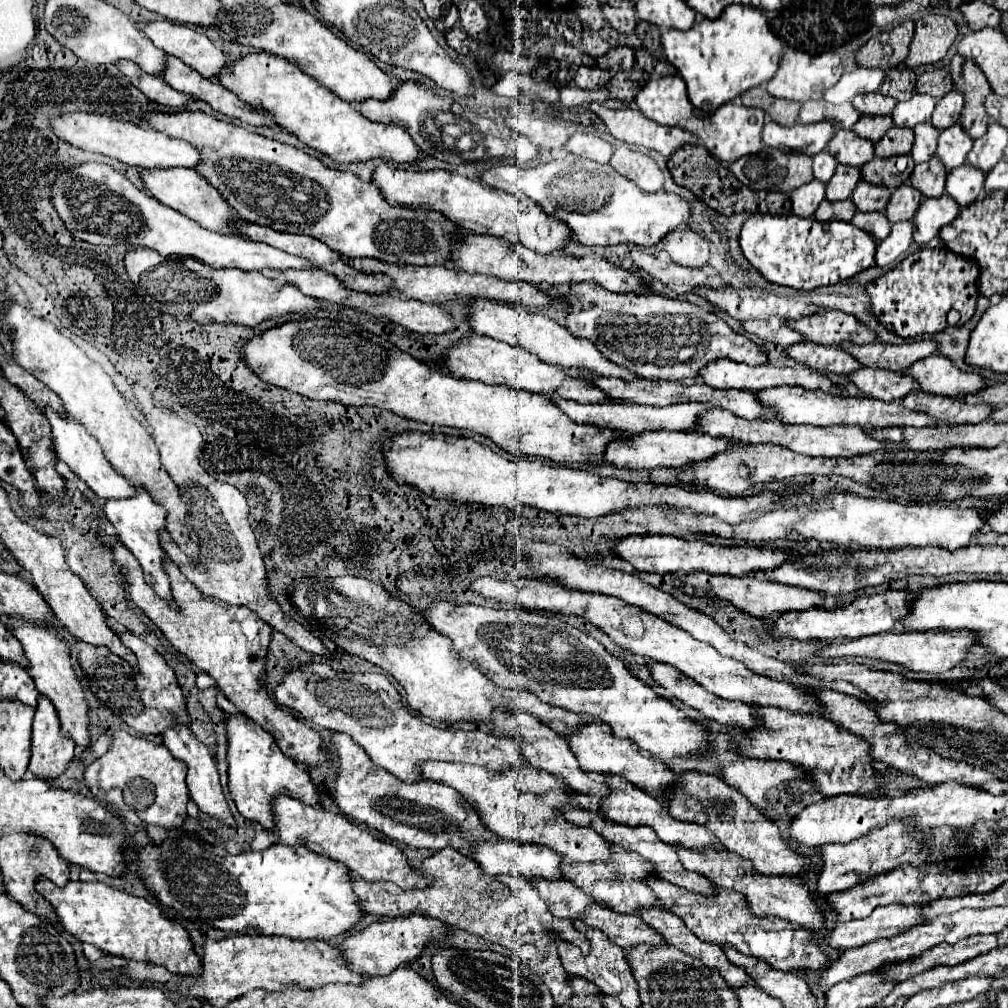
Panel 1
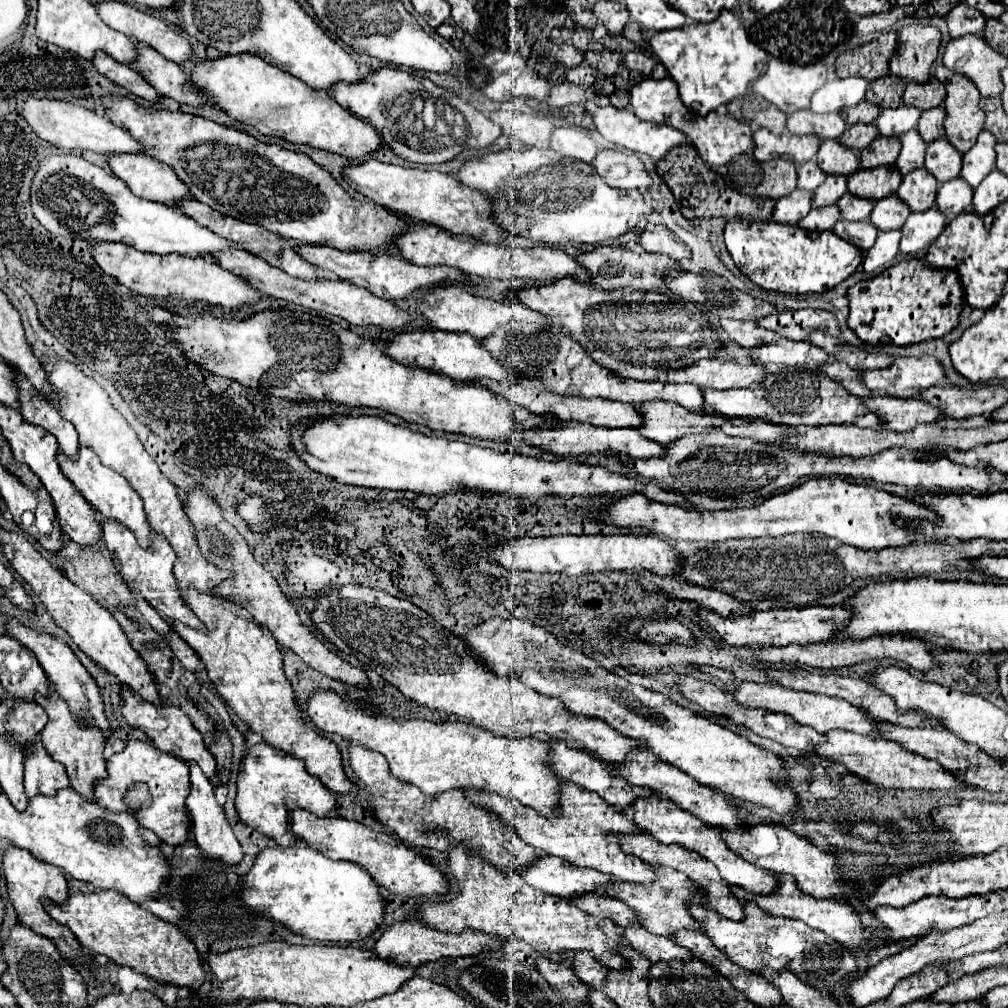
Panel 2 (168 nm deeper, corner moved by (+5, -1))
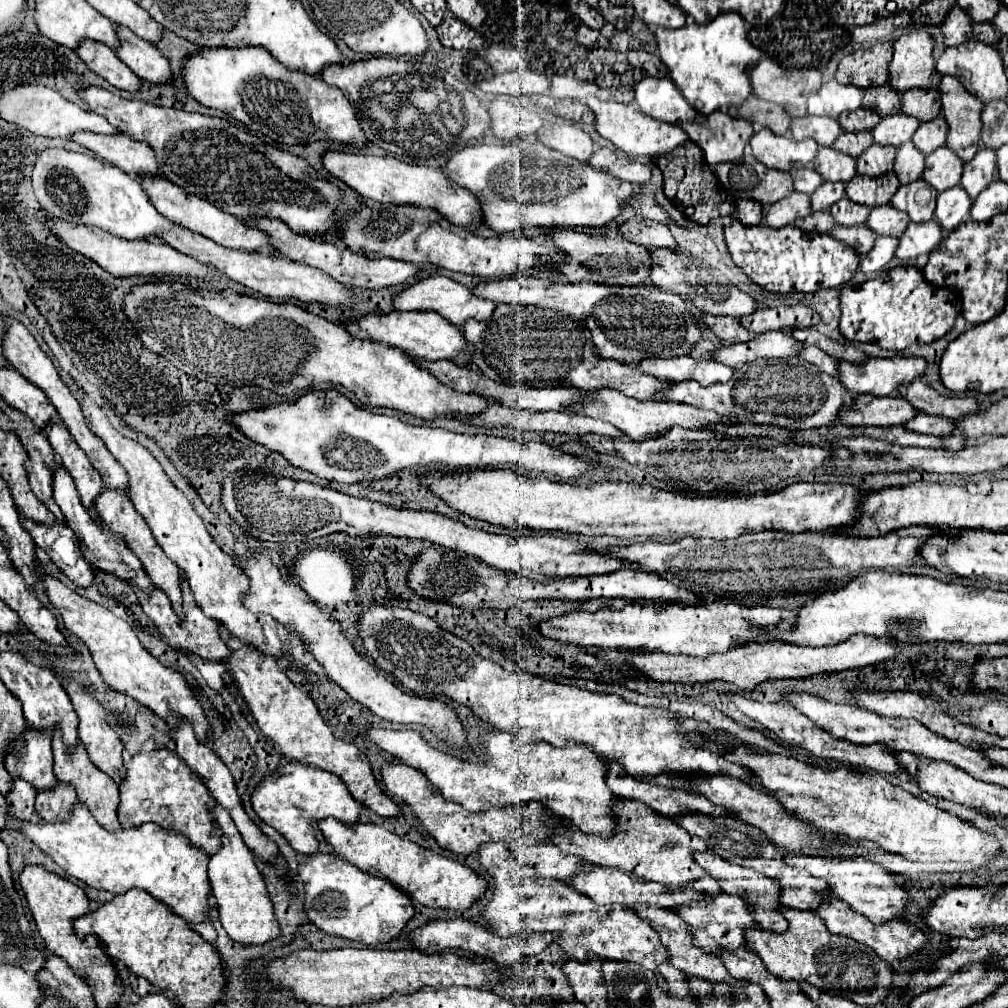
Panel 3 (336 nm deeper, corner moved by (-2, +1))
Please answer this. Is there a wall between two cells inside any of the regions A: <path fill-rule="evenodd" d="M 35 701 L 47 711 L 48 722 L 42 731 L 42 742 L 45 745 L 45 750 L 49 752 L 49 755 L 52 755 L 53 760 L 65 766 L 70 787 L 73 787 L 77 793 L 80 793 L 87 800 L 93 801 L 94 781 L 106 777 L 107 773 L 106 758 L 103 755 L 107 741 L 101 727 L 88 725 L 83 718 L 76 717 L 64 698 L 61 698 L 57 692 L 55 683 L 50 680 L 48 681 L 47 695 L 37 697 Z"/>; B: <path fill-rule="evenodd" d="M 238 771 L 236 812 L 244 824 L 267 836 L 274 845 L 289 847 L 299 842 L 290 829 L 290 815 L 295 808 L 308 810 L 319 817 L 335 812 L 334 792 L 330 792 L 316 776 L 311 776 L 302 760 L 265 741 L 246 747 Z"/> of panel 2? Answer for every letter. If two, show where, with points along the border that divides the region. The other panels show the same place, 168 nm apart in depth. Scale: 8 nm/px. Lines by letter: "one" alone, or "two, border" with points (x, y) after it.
A: one
B: one

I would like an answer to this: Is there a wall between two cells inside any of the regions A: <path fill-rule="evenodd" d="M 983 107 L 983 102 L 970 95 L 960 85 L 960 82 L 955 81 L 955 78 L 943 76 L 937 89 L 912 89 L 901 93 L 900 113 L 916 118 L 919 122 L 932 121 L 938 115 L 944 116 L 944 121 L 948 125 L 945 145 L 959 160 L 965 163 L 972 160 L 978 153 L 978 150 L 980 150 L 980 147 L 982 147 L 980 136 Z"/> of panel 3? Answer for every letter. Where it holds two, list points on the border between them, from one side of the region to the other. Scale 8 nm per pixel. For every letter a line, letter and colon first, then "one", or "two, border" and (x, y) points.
A: two, border (937, 89), (940, 102), (941, 114)

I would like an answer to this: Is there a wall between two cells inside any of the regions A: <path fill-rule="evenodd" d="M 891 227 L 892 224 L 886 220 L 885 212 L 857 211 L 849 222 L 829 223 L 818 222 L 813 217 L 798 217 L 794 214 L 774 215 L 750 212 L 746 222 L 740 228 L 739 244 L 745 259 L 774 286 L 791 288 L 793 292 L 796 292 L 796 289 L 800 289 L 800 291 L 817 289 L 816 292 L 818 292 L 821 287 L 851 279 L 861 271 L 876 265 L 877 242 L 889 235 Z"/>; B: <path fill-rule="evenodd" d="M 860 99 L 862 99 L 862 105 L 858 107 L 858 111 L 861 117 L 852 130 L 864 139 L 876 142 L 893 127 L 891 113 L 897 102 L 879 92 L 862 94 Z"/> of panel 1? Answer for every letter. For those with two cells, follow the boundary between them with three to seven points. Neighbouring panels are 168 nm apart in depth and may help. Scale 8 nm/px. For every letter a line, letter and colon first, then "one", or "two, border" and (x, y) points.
A: two, border (848, 222), (865, 230), (876, 242)
B: two, border (861, 116), (863, 114), (886, 114), (890, 116)

